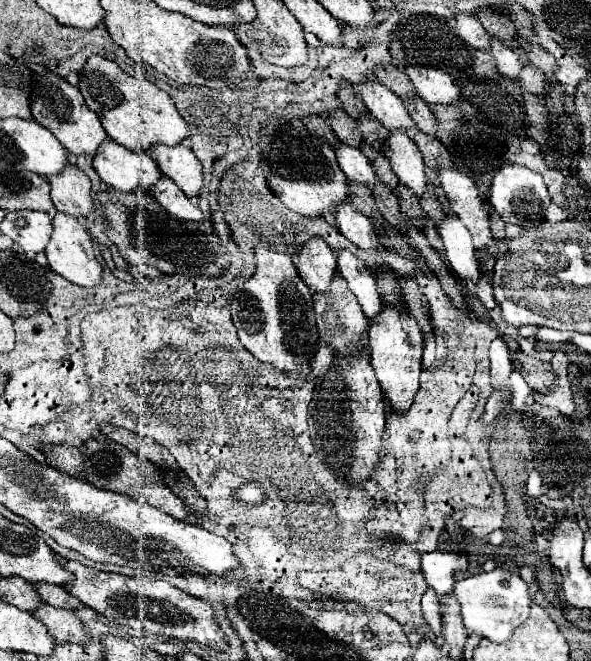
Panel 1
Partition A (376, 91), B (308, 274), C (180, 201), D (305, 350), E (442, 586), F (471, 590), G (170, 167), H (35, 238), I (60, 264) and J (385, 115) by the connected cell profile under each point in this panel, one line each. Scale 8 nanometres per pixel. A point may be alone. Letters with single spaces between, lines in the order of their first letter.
A J
B
C
D
E
F
G
H
I

